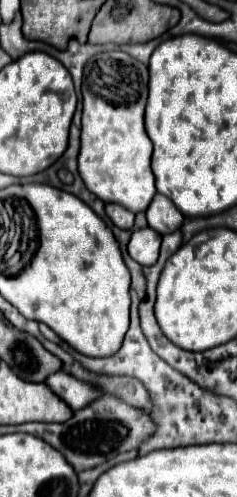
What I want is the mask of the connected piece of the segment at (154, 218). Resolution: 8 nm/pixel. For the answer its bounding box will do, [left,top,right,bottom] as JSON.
[147,194,183,234]

